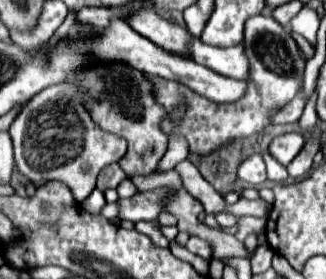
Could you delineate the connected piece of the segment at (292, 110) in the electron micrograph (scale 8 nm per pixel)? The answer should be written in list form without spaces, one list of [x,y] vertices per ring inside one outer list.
[[[300,89],[300,93],[296,95],[296,99],[292,103],[288,103],[280,113],[274,115],[274,123],[296,123],[300,119],[304,111],[304,91]]]

